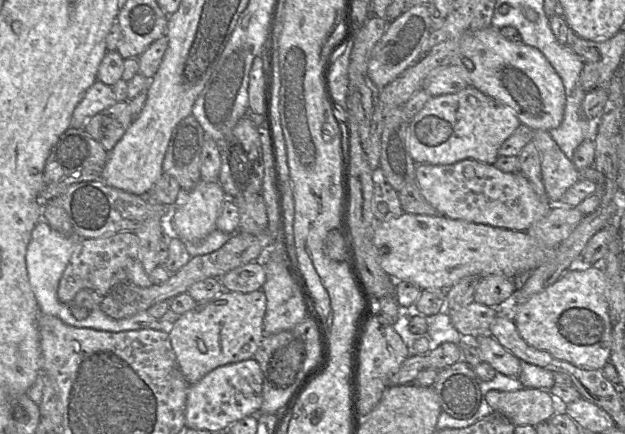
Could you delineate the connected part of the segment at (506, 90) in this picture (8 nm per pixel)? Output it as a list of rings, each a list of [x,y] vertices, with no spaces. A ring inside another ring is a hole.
[[[490,26],[462,38],[460,61],[461,64],[458,66],[468,72],[470,86],[510,107],[521,124],[532,130],[550,131],[562,123],[566,103],[564,85],[555,69],[537,48],[522,41],[520,43],[509,41],[501,35],[500,30]]]

